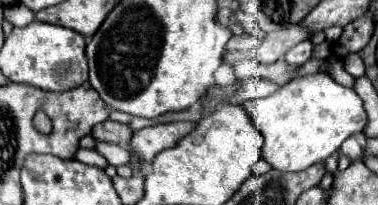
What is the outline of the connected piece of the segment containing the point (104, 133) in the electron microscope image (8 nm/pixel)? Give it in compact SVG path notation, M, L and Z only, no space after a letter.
M105 120L103 124L97 124L97 128L93 128L91 136L97 142L109 142L109 144L125 146L125 144L129 144L131 130L125 124L119 124L119 122L113 122L113 120Z

